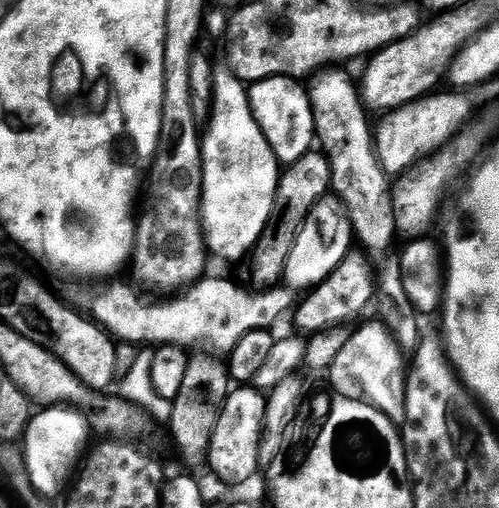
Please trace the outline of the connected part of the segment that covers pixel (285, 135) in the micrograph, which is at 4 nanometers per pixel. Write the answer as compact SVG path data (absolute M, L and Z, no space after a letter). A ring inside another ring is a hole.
M277 75L271 79L265 79L264 81L253 84L250 105L254 118L261 121L261 129L266 134L266 140L272 145L279 164L289 165L300 161L300 157L304 157L312 149L311 144L316 139L314 134L314 114L307 111L307 108L310 106L310 97L307 88L299 80L284 75ZM266 107L270 110L270 119L265 120Z

